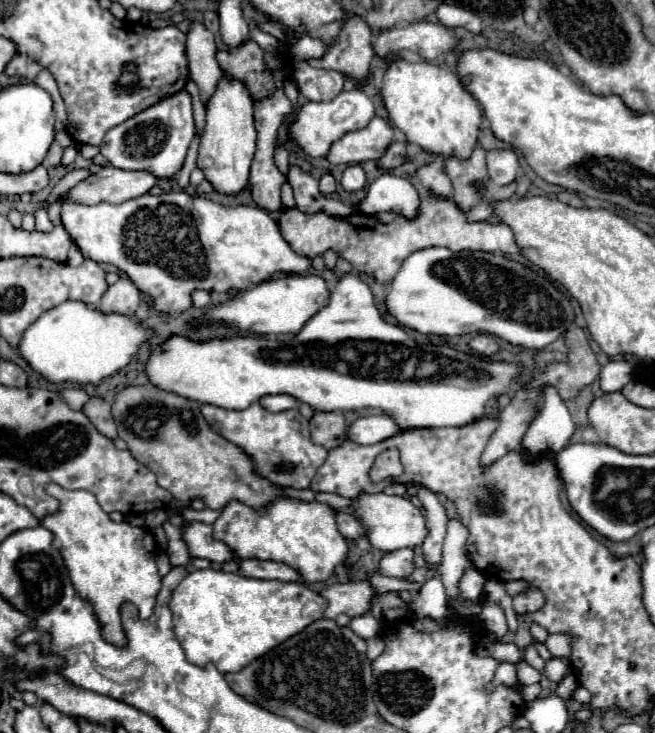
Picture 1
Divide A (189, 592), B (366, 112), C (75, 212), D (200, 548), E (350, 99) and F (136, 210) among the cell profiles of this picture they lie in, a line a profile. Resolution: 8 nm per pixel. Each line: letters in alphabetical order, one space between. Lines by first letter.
A
B E
C F
D

